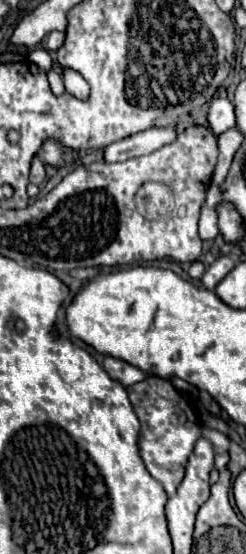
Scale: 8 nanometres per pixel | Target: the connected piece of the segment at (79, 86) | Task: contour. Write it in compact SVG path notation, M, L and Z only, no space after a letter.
M63 70L63 82L65 82L65 90L79 98L79 100L87 100L89 96L89 84L85 82L85 78L81 74L77 74L75 70Z

